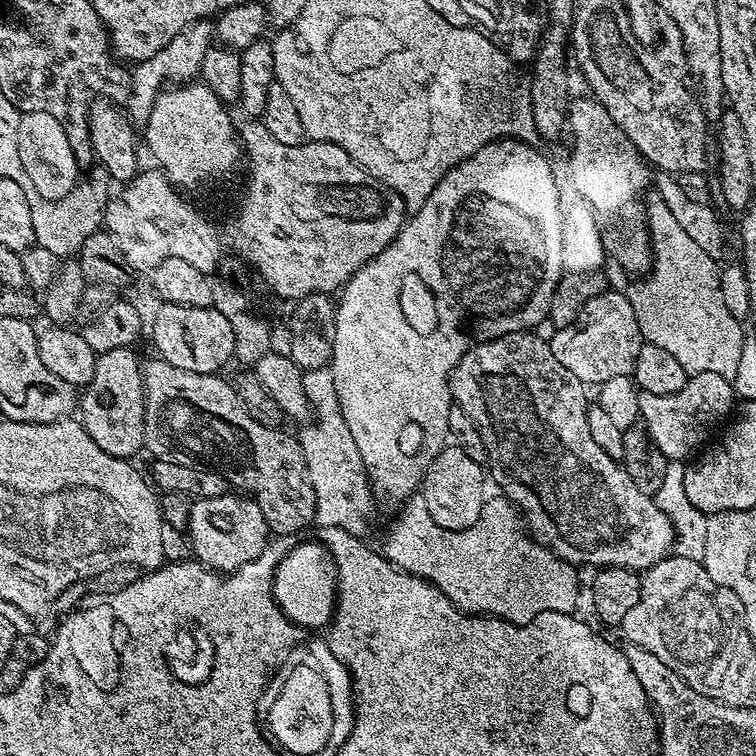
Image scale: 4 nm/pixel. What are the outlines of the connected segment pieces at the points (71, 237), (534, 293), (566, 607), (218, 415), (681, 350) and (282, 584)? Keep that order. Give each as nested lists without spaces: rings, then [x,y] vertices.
[[[102,166],[95,168],[97,169],[91,174],[90,180],[83,179],[72,188],[70,194],[60,200],[48,200],[35,194],[29,197],[36,244],[57,258],[77,255],[86,238],[103,227],[105,206],[110,199],[110,177]]]
[[[505,138],[503,140],[491,140],[486,146],[482,146],[474,153],[473,156],[467,156],[461,164],[456,164],[452,169],[446,173],[443,178],[436,183],[436,188],[433,189],[431,194],[425,198],[423,204],[419,208],[415,209],[405,219],[404,225],[400,228],[398,233],[393,240],[391,240],[387,246],[376,255],[373,260],[367,260],[361,268],[359,268],[353,275],[348,279],[347,284],[343,285],[342,291],[338,296],[338,303],[336,304],[336,329],[334,330],[334,338],[332,339],[332,358],[330,361],[330,371],[334,378],[334,386],[338,390],[338,402],[342,406],[342,418],[346,418],[346,426],[350,426],[350,434],[354,438],[354,443],[358,445],[358,454],[362,456],[362,462],[364,463],[364,469],[368,471],[368,483],[372,486],[372,495],[377,501],[389,500],[390,503],[399,505],[401,502],[407,501],[409,497],[413,495],[423,485],[424,476],[428,472],[428,468],[434,462],[434,458],[438,453],[443,450],[446,446],[446,440],[444,436],[449,435],[448,430],[448,415],[450,410],[454,406],[452,399],[452,391],[448,389],[448,377],[452,375],[454,366],[462,358],[462,354],[467,352],[473,344],[482,340],[493,340],[499,336],[505,336],[511,332],[523,332],[525,330],[535,329],[535,324],[545,323],[548,307],[550,306],[550,298],[554,294],[556,289],[556,283],[560,281],[560,277],[564,275],[565,270],[562,266],[562,234],[560,233],[560,221],[562,219],[562,203],[560,204],[560,188],[556,185],[556,176],[552,173],[552,164],[539,152],[536,148],[531,148],[531,143],[523,140],[513,140],[511,138]]]
[[[413,495],[399,509],[401,512],[397,514],[396,521],[388,532],[388,545],[382,548],[383,555],[387,556],[400,571],[429,580],[434,587],[442,590],[442,594],[446,594],[446,598],[450,598],[450,602],[454,602],[454,606],[461,612],[497,616],[498,619],[511,624],[525,624],[538,618],[538,614],[543,612],[575,613],[580,585],[586,590],[591,589],[599,569],[591,566],[576,569],[565,560],[557,558],[549,548],[544,547],[543,543],[537,542],[529,535],[516,505],[507,498],[499,499],[485,499],[478,522],[474,522],[474,526],[466,530],[455,532],[438,526],[426,510],[423,495]]]
[[[153,358],[152,361],[143,365],[144,370],[144,442],[147,451],[159,454],[165,460],[179,460],[186,464],[196,464],[197,462],[206,462],[207,467],[213,468],[218,474],[222,474],[222,478],[226,478],[229,485],[233,489],[239,490],[241,493],[247,494],[251,499],[255,500],[257,506],[262,510],[262,514],[266,518],[266,526],[269,533],[273,537],[285,536],[286,534],[294,534],[295,532],[303,533],[304,527],[309,523],[313,523],[316,514],[316,503],[314,502],[314,490],[310,486],[310,478],[306,470],[306,462],[302,458],[302,450],[300,449],[300,441],[295,435],[292,436],[285,430],[280,428],[267,428],[262,426],[262,422],[258,422],[248,413],[247,406],[242,402],[242,398],[238,398],[235,387],[231,383],[228,384],[223,380],[220,374],[194,374],[194,370],[178,370],[178,366],[170,366],[170,362],[159,358]]]
[[[652,190],[647,193],[642,211],[648,221],[648,239],[650,241],[650,271],[643,277],[644,281],[630,292],[634,306],[634,314],[638,318],[640,335],[647,343],[662,346],[690,374],[709,372],[734,378],[738,374],[738,362],[742,359],[742,346],[746,335],[745,326],[741,321],[726,310],[726,302],[722,302],[720,293],[720,268],[717,261],[700,249],[694,241],[683,232],[682,226],[674,218],[674,213],[662,202],[659,192]]]
[[[302,540],[277,561],[270,580],[270,592],[284,615],[297,627],[316,628],[331,621],[336,604],[336,565],[324,545]]]

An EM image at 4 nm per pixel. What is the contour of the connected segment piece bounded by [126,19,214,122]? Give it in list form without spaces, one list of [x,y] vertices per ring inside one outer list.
[[[207,19],[196,20],[190,26],[182,29],[174,38],[170,38],[170,42],[166,42],[166,46],[162,46],[162,50],[158,50],[158,54],[139,61],[133,67],[136,69],[131,69],[130,91],[127,93],[126,103],[128,102],[127,111],[133,121],[147,121],[158,94],[165,86],[171,85],[173,82],[192,82],[199,77],[202,58],[206,58],[206,50],[210,46],[213,36],[213,25]]]

